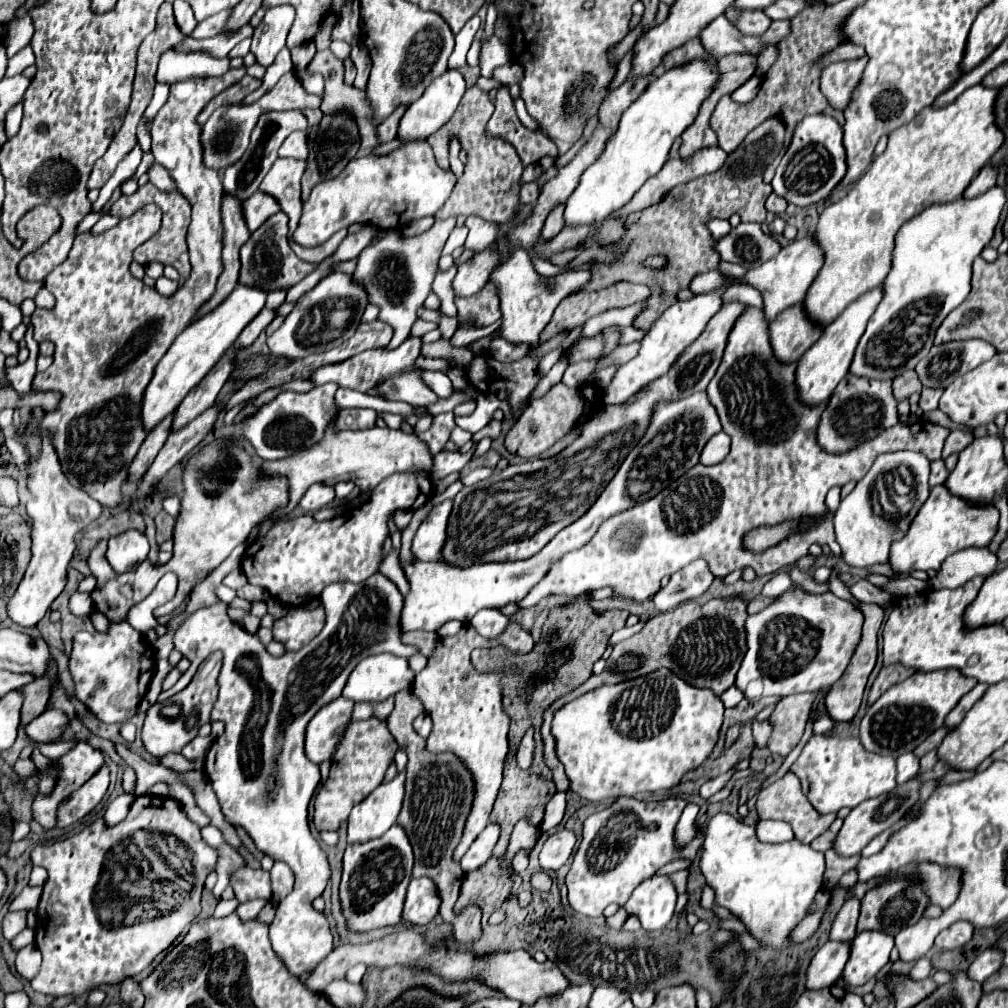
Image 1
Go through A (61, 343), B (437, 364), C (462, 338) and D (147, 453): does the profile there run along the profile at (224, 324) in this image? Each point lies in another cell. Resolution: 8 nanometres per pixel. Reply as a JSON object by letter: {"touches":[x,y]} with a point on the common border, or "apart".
{"A":{"touches":[153,374]},"B":"apart","C":"apart","D":{"touches":[160,421]}}

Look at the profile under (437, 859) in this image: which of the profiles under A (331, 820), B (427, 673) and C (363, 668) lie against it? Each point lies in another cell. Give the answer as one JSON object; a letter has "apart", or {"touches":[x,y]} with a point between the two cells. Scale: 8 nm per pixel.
{"A":{"touches":[390,732]},"B":{"touches":[474,789]},"C":{"touches":[401,690]}}

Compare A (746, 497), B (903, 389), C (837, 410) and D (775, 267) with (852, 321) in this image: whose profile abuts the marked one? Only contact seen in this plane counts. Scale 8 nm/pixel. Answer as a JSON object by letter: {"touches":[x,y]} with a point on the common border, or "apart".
{"A":{"touches":[798,391]},"B":"apart","C":{"touches":[836,385]},"D":"apart"}

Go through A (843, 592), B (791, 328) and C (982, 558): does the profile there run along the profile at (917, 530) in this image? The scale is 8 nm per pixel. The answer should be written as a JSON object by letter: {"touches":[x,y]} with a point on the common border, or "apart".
{"A":"apart","B":"apart","C":{"touches":[958,551]}}

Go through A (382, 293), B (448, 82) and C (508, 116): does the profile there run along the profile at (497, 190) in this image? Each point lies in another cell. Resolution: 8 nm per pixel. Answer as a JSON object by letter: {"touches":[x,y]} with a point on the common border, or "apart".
{"A":{"touches":[445,218]},"B":{"touches":[450,118]},"C":{"touches":[502,139]}}

